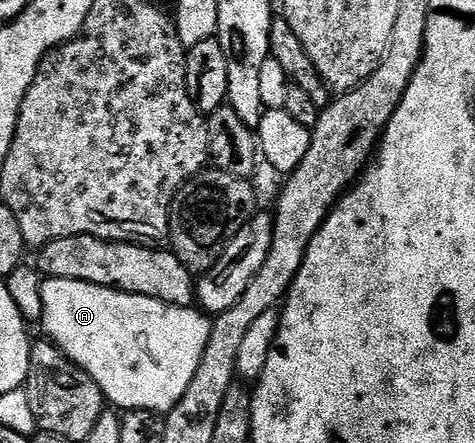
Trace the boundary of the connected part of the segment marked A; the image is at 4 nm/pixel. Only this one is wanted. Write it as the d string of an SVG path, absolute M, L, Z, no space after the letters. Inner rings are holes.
M46 278L42 281L42 297L44 298L44 314L42 315L41 327L46 327L45 335L65 356L76 366L80 366L86 373L94 379L100 386L103 397L110 400L115 409L133 410L143 408L146 412L156 412L159 414L169 413L170 409L175 408L184 398L192 378L196 378L196 366L200 366L200 358L204 358L204 346L208 346L210 337L211 317L207 313L199 310L197 307L181 308L160 302L156 298L144 298L136 294L120 292L116 288L105 288L96 286L92 282L76 282L72 278Z

